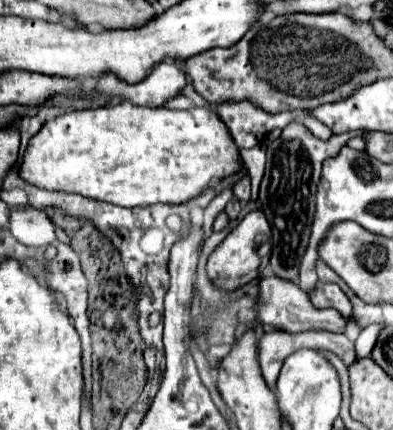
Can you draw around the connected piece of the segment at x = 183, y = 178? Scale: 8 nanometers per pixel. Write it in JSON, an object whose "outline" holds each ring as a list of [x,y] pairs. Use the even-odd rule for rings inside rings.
{"outline":[[[130,102],[116,106],[100,106],[88,110],[70,110],[58,118],[50,118],[42,130],[30,140],[24,154],[20,176],[34,186],[46,190],[76,192],[94,200],[110,202],[124,208],[150,204],[186,204],[204,194],[212,180],[224,180],[244,170],[244,160],[228,126],[208,106],[194,110],[172,108],[140,108]]]}

